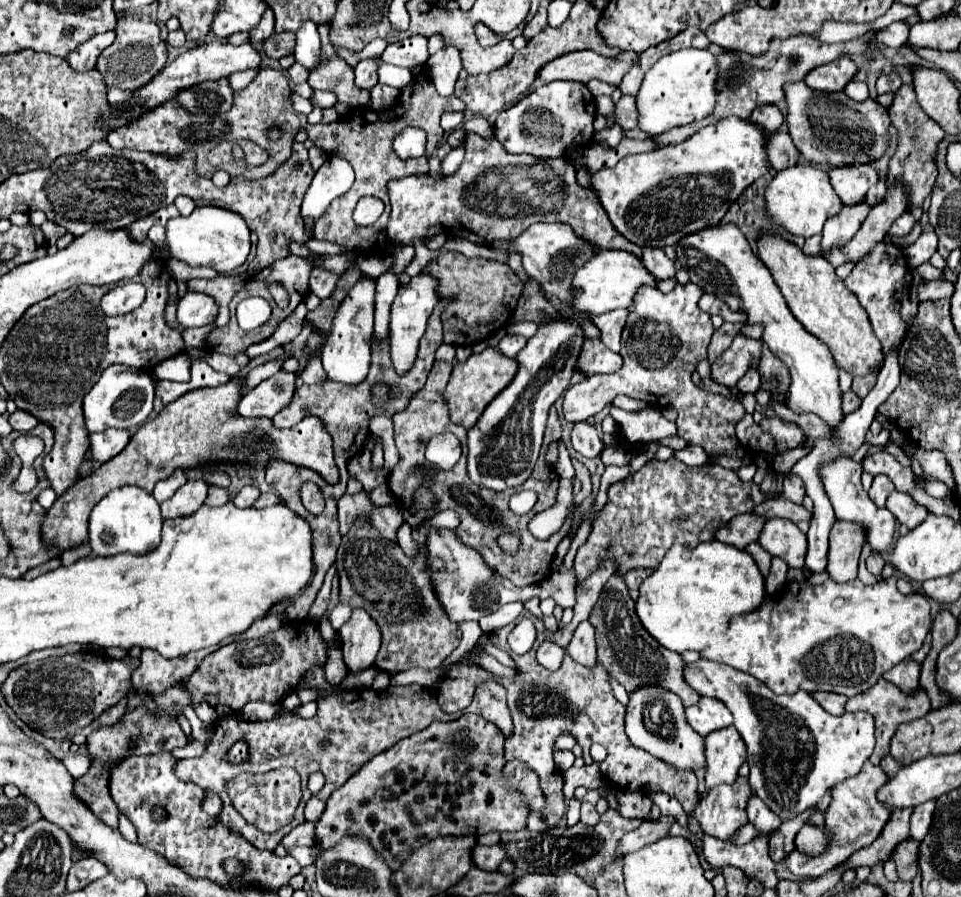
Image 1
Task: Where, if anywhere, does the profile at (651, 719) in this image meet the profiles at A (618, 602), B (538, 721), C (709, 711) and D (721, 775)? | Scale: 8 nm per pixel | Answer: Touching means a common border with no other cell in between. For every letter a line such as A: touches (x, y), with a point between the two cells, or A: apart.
A: touches (662, 687)
B: touches (647, 751)
C: touches (691, 726)
D: touches (704, 753)

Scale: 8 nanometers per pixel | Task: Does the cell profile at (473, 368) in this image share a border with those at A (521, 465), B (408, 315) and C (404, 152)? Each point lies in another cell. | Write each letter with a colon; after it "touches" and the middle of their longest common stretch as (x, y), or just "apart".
A: touches (498, 394)
B: apart
C: apart

